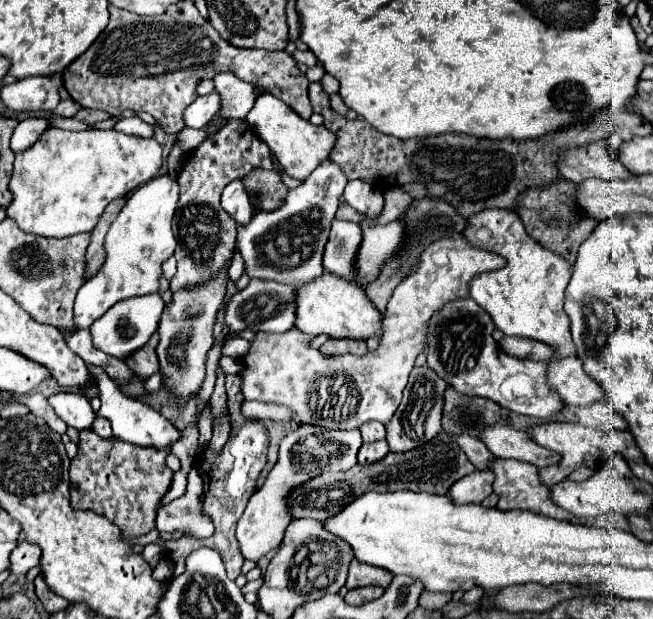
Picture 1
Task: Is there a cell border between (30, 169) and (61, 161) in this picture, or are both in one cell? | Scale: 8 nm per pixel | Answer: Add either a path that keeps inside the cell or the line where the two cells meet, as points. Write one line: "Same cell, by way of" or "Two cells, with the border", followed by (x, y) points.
Same cell, by way of (45, 163)

